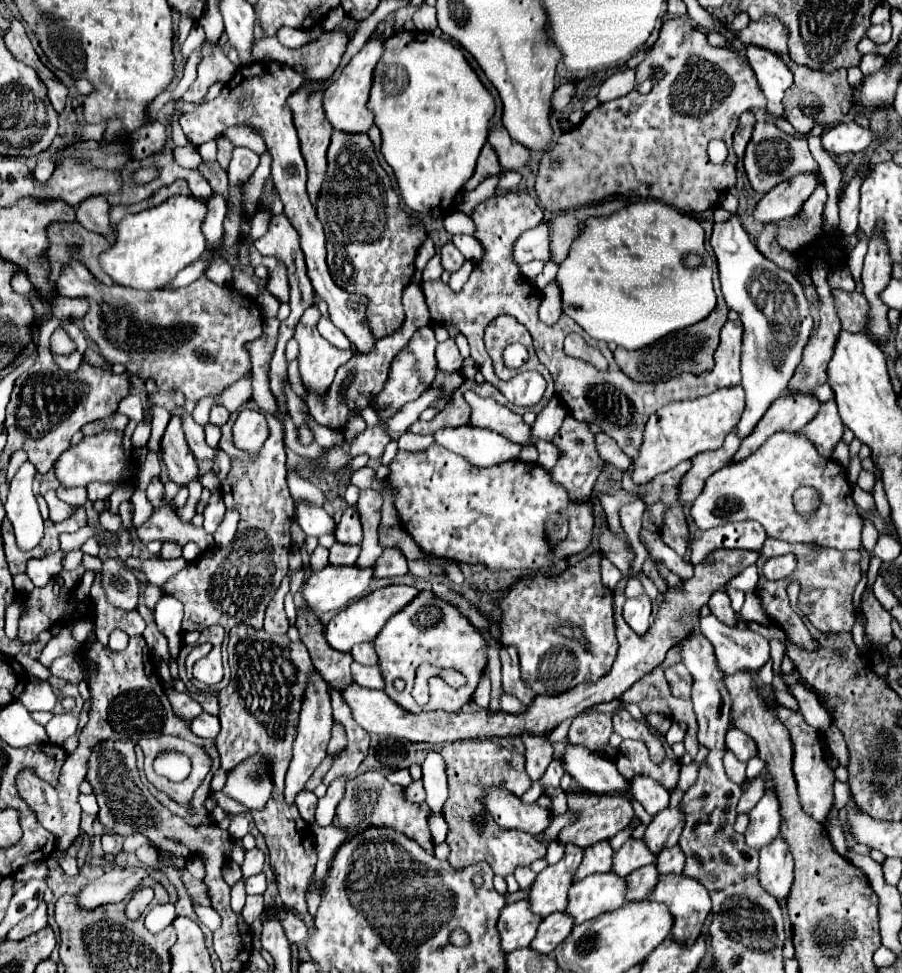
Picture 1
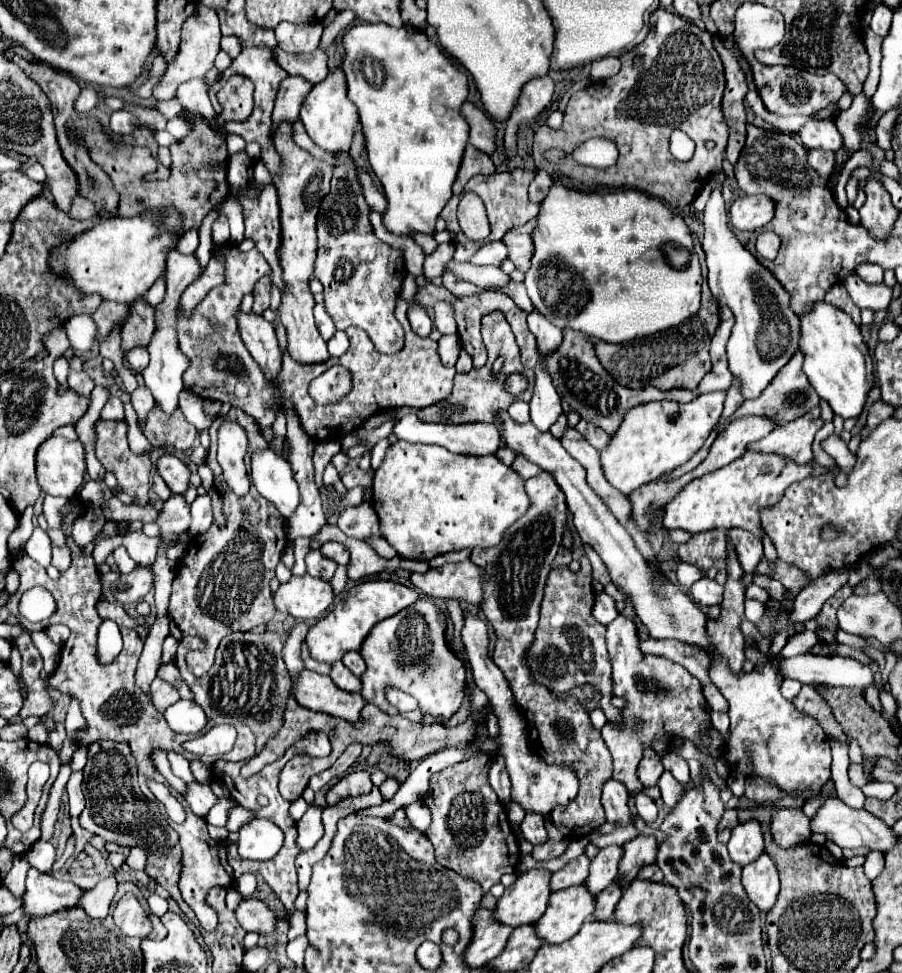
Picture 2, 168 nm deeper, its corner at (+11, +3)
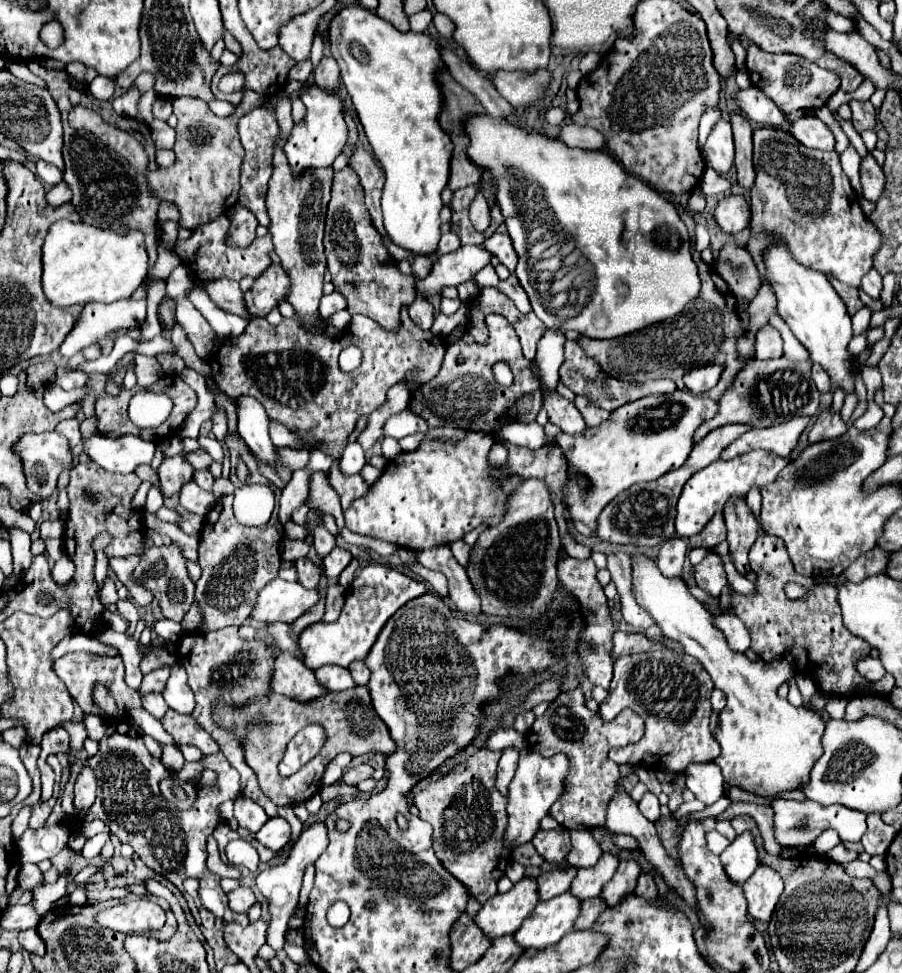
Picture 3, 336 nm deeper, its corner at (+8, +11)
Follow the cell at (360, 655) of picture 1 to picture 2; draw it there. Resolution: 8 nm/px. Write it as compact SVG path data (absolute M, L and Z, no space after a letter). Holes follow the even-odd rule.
M349 652L349 654L345 654L343 664L345 664L355 676L359 676L359 678L361 678L363 672L365 672L365 662L363 662L363 658L361 658L359 652Z

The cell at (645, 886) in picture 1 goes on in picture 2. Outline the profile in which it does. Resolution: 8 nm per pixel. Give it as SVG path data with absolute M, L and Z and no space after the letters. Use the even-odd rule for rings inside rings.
M613 884L609 886L609 890L603 890L601 894L595 896L595 912L593 912L593 920L609 920L613 918L615 912L615 904L619 902L623 890Z

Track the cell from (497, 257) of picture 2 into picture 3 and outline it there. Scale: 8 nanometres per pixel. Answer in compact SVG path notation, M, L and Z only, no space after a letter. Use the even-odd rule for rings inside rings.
M460 246L456 252L444 254L434 262L432 272L416 282L416 288L430 298L432 294L440 294L444 286L458 286L470 280L480 268L490 264L492 254L484 250L484 246Z

